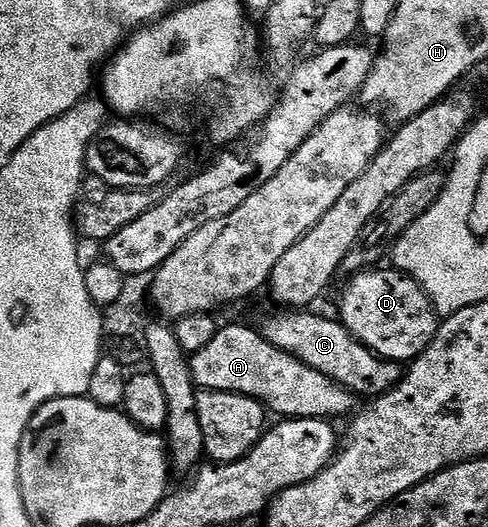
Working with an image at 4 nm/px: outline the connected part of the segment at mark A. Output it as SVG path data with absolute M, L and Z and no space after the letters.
M223 324L212 342L208 343L204 350L191 356L190 370L195 386L199 390L228 391L251 397L262 402L271 414L279 413L277 416L282 419L292 417L335 419L334 417L342 417L345 413L355 412L355 394L349 393L335 381L328 379L328 375L320 375L320 371L312 371L312 367L300 363L300 359L280 351L272 343L268 343L257 328L249 329L246 325Z

